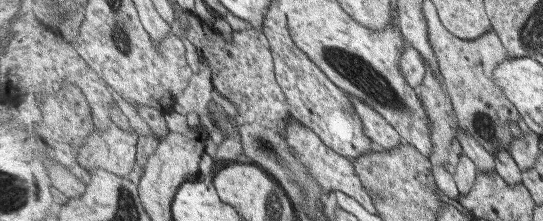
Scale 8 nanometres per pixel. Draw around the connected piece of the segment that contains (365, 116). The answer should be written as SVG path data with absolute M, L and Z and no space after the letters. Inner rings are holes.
M350 95L350 97L354 108L357 108L357 113L363 120L365 132L376 144L386 150L392 150L405 142L398 129L389 120L386 120L381 112L357 96Z

